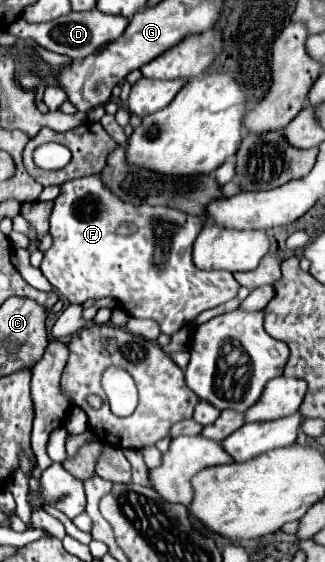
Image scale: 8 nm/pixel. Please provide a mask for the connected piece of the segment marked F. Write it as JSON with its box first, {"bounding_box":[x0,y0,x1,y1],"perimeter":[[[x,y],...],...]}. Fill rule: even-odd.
{"bounding_box":[41,176,239,334],"perimeter":[[[101,176],[77,178],[61,184],[61,194],[55,198],[51,214],[53,246],[41,262],[43,276],[71,304],[83,304],[89,298],[113,298],[133,318],[151,318],[161,326],[163,334],[173,334],[189,324],[199,312],[215,308],[235,298],[239,284],[227,270],[201,270],[191,260],[191,248],[207,220],[191,216],[179,208],[129,204],[109,192]]]}

